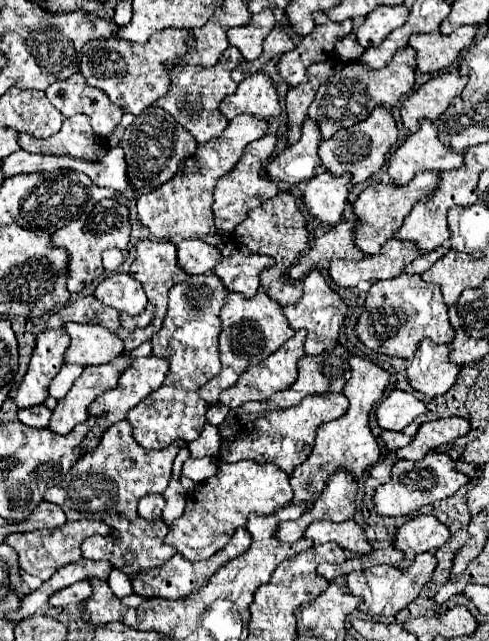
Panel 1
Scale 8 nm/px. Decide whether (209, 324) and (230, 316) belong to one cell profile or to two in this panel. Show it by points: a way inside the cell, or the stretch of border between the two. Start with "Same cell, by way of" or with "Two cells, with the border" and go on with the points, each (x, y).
Two cells, with the border (211, 379), (218, 375), (222, 369), (218, 348), (221, 332), (219, 315), (223, 305), (226, 303), (225, 297), (228, 295), (228, 292)

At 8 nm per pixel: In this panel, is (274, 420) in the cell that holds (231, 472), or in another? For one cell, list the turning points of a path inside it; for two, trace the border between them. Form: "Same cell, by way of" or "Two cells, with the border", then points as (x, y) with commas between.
Two cells, with the border (219, 461), (234, 463), (237, 461), (251, 460), (255, 461), (255, 463), (260, 464), (274, 463), (275, 465), (278, 465), (290, 477)

